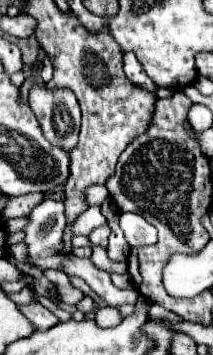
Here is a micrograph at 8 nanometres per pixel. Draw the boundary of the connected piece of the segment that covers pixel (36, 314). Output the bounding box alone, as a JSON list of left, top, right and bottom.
[19,303,59,331]

